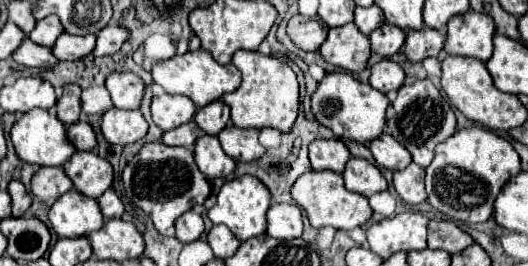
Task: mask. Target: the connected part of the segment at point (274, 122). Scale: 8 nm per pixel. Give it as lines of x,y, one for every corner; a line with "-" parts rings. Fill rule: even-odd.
236,51
232,63
242,73
242,85
226,93
222,99
230,107
232,123
238,127
274,127
282,133
288,133
298,117
300,111
300,93
298,93
298,79
296,73
278,57
266,57
256,51

